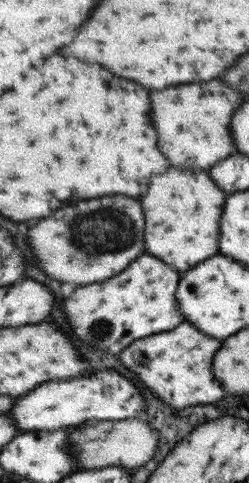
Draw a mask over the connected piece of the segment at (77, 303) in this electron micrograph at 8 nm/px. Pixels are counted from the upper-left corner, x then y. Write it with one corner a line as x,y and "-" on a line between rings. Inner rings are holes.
144,252
130,262
124,272
112,278
80,286
60,308
66,312
70,332
84,347
118,355
120,350
144,337
172,330
184,322
184,314
178,309
176,288
182,272
-
114,328
114,330
112,330
-
80,332
80,334
78,334

